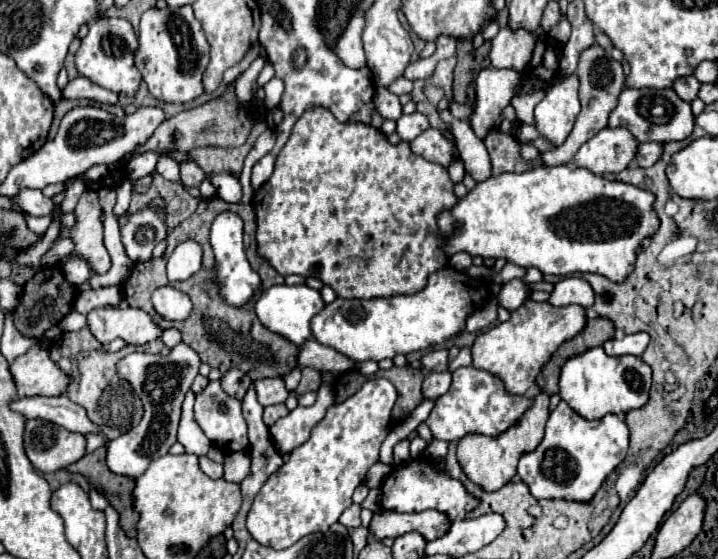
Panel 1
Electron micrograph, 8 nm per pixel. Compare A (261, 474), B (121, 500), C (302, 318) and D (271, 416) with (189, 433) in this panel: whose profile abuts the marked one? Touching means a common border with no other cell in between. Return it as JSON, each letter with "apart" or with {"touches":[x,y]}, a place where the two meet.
{"A":"apart","B":"apart","C":"apart","D":"apart"}

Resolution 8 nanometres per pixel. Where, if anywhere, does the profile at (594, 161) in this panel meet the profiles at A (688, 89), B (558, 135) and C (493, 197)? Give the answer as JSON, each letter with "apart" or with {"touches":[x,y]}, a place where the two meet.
{"A":"apart","B":"apart","C":{"touches":[589,170]}}

